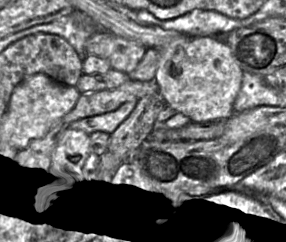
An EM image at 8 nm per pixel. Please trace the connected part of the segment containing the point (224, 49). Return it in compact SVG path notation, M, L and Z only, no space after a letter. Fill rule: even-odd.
M182 36L159 49L153 81L166 106L188 117L192 123L203 124L225 121L233 114L243 73L229 45L221 37Z

